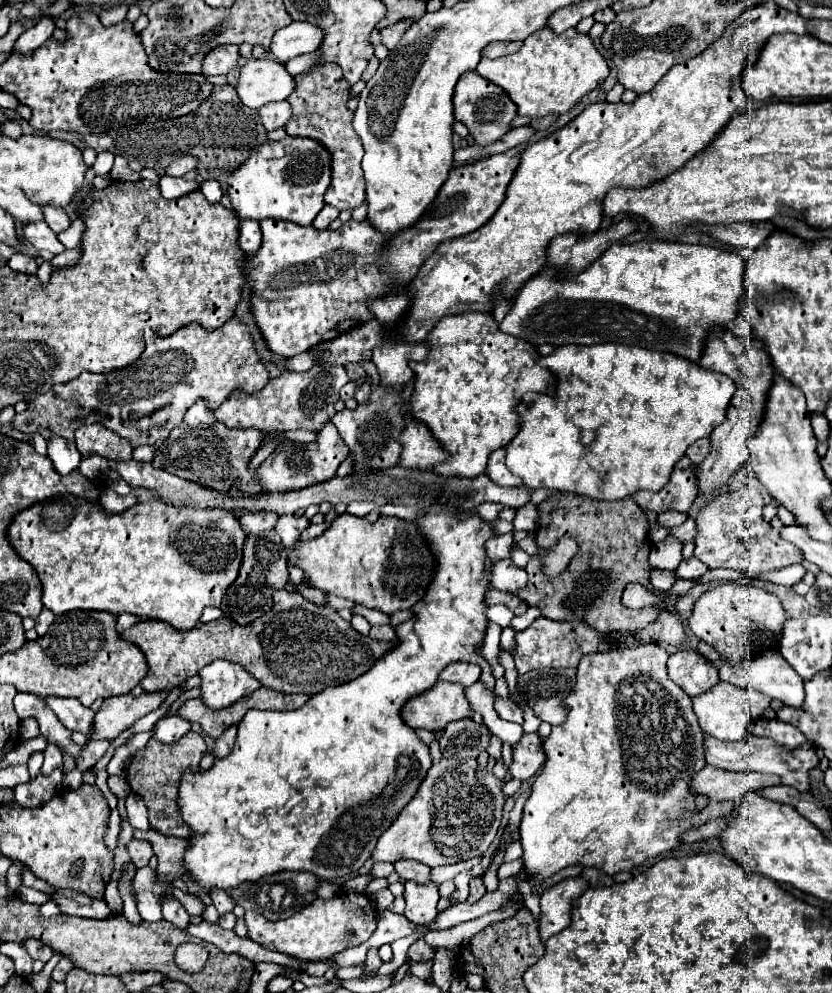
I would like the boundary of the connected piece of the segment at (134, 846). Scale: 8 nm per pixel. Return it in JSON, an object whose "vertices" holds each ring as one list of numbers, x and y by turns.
{"vertices":[[133,839,133,841,127,845,127,849,129,849,131,861,135,863,135,867,137,867,137,869,139,869,139,867,149,865,149,859,155,855,155,853,153,853,153,847,151,847,151,843,149,843,149,841]]}

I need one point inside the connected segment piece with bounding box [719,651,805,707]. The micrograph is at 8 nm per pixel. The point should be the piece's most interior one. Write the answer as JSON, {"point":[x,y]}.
{"point":[767,672]}

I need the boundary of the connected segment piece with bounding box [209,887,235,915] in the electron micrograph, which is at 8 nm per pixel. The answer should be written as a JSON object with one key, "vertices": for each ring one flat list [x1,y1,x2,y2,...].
{"vertices":[[213,887,209,895,211,895,211,901,213,901,213,905,217,907,219,915,229,913,229,911,235,907,235,901,233,901,233,899,223,891,223,889,219,889,219,887]]}

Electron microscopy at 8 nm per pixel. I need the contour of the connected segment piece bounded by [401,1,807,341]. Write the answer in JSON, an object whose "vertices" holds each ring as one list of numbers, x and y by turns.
{"vertices":[[775,1,751,7,725,29,723,37,717,43,709,45,703,53,689,59,687,63,679,63,669,69,669,73,665,73,653,91,637,95,633,103,591,103,571,123,529,145,523,151,513,181,507,187,503,205,485,223,485,227,451,241,443,241,437,251,423,263,417,277,411,281,413,309,401,327,401,335,405,335,405,339,409,337,409,341,419,341,421,331,429,333,433,325,445,315,467,311,492,313,493,305,489,295,493,289,503,283,507,295,517,293,519,287,537,275,545,265,545,249,555,235,589,235,601,227,603,197,611,187,647,187,653,181,673,173,673,169,679,169,687,159,691,159,697,151,709,145,709,141,713,141,713,135,725,127,733,113,745,111,749,107,749,97,745,97,745,89,741,89,741,73,749,61,759,57,761,47,765,41,769,41,771,35,787,31,805,35,807,19,799,13,791,13,779,7]]}

